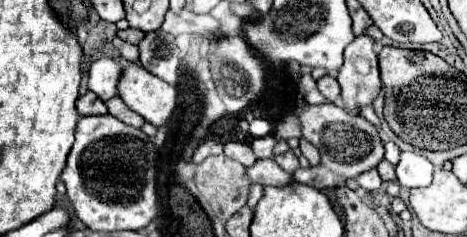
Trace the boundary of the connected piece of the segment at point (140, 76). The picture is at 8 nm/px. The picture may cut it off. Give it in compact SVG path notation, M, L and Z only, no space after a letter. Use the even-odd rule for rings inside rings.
M128 64L124 68L118 94L130 110L138 112L154 126L164 126L178 102L176 88L144 70L140 64Z

